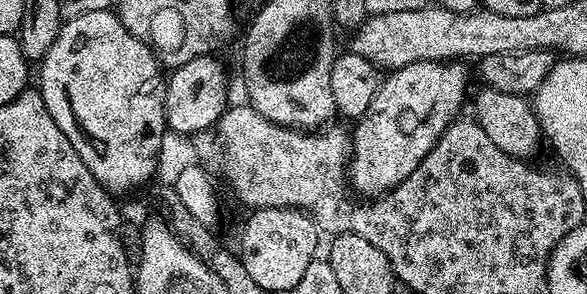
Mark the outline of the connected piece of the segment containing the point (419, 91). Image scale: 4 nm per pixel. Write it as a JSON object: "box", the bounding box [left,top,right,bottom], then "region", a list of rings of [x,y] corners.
{"box":[348,61,470,197],"region":[[[416,61],[412,65],[393,68],[390,75],[381,80],[372,105],[364,112],[361,119],[352,127],[350,158],[348,160],[348,183],[359,196],[377,197],[385,195],[396,185],[400,185],[424,161],[430,150],[438,143],[438,138],[447,131],[451,123],[459,118],[462,102],[466,99],[466,86],[470,75],[466,72],[467,64],[462,61]]]}

